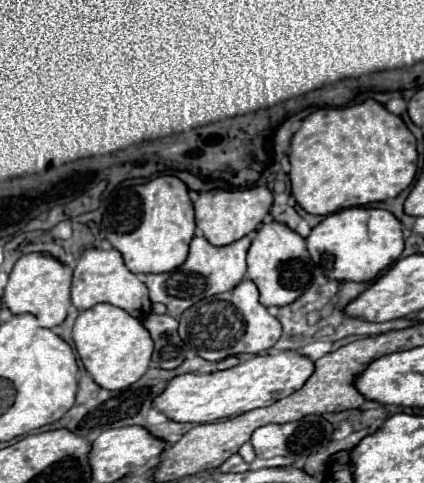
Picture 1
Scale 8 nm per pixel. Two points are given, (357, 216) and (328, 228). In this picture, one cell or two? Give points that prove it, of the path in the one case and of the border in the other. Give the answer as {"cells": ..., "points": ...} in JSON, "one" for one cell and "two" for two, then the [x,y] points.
{"cells":"one","points":[[342,233],[329,227]]}

